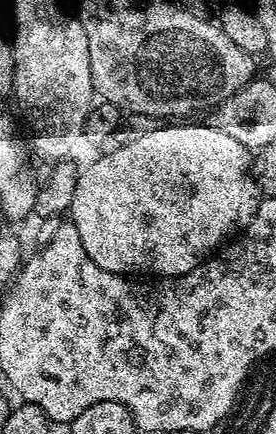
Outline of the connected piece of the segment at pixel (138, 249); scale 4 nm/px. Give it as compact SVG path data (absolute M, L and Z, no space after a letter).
M159 124L156 132L140 136L133 144L102 152L79 176L74 192L68 196L68 218L80 232L84 252L100 268L127 276L178 278L205 262L254 219L260 191L254 179L251 151L212 124L186 125L190 124Z

